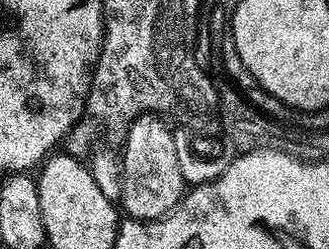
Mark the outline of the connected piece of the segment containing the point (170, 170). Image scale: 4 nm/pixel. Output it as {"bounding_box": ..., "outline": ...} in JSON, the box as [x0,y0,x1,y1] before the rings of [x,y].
{"bounding_box":[119,112,187,220],"outline":[[[145,112],[124,129],[125,149],[119,152],[122,164],[119,208],[128,219],[158,220],[169,213],[187,191],[187,181],[179,170],[179,154],[175,154],[174,129],[168,126],[160,115]]]}

